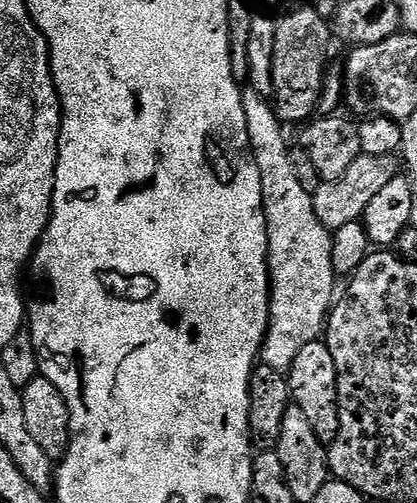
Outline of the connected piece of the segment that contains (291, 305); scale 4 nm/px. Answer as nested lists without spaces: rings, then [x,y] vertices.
[[[249,86],[242,89],[242,94],[251,152],[255,156],[257,170],[261,170],[263,213],[267,219],[270,304],[261,360],[273,370],[286,374],[293,366],[293,358],[301,354],[302,348],[309,346],[309,342],[320,339],[325,332],[327,318],[333,307],[333,297],[336,295],[335,283],[337,283],[331,254],[332,233],[325,226],[321,226],[321,220],[313,210],[313,195],[305,190],[304,181],[295,173],[295,164],[287,153],[287,140],[283,137],[285,125],[276,114],[272,101],[266,96],[257,94],[257,90]]]

